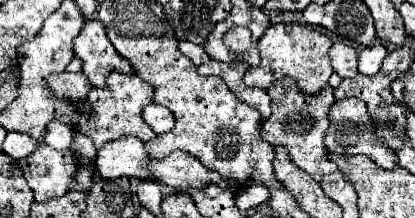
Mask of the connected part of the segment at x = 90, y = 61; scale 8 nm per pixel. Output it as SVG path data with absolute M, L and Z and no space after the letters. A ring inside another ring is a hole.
M99 19L87 21L81 29L81 33L75 37L75 55L83 61L83 73L91 81L93 87L105 87L109 73L125 73L133 75L135 69L131 69L129 61L123 61L119 53L115 53L115 47L105 37L103 23Z

